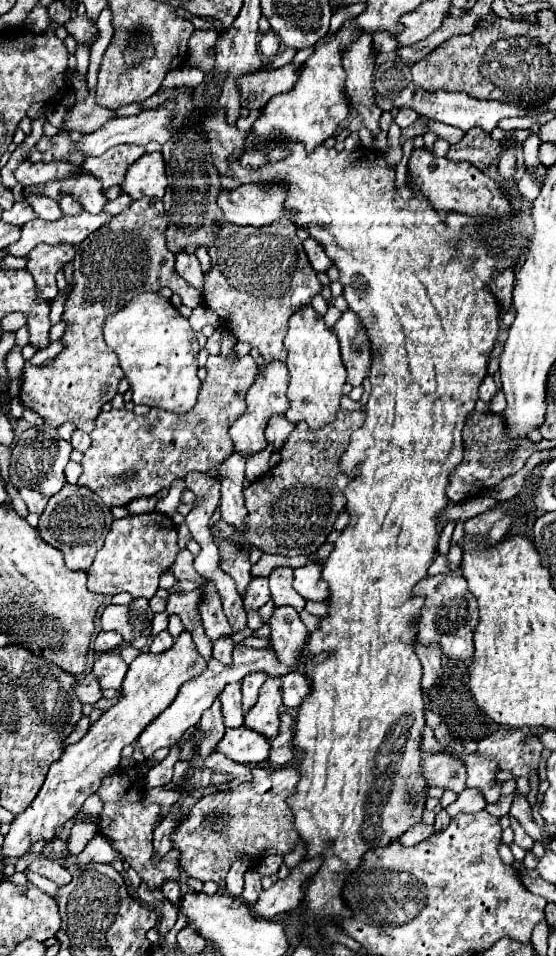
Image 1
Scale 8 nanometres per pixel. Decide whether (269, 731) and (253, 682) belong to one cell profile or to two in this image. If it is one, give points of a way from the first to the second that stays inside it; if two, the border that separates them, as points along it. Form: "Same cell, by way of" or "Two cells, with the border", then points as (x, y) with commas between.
Two cells, with the border (245, 714), (257, 703), (260, 687), (262, 687), (262, 685), (266, 682), (266, 679), (268, 679), (269, 676)

